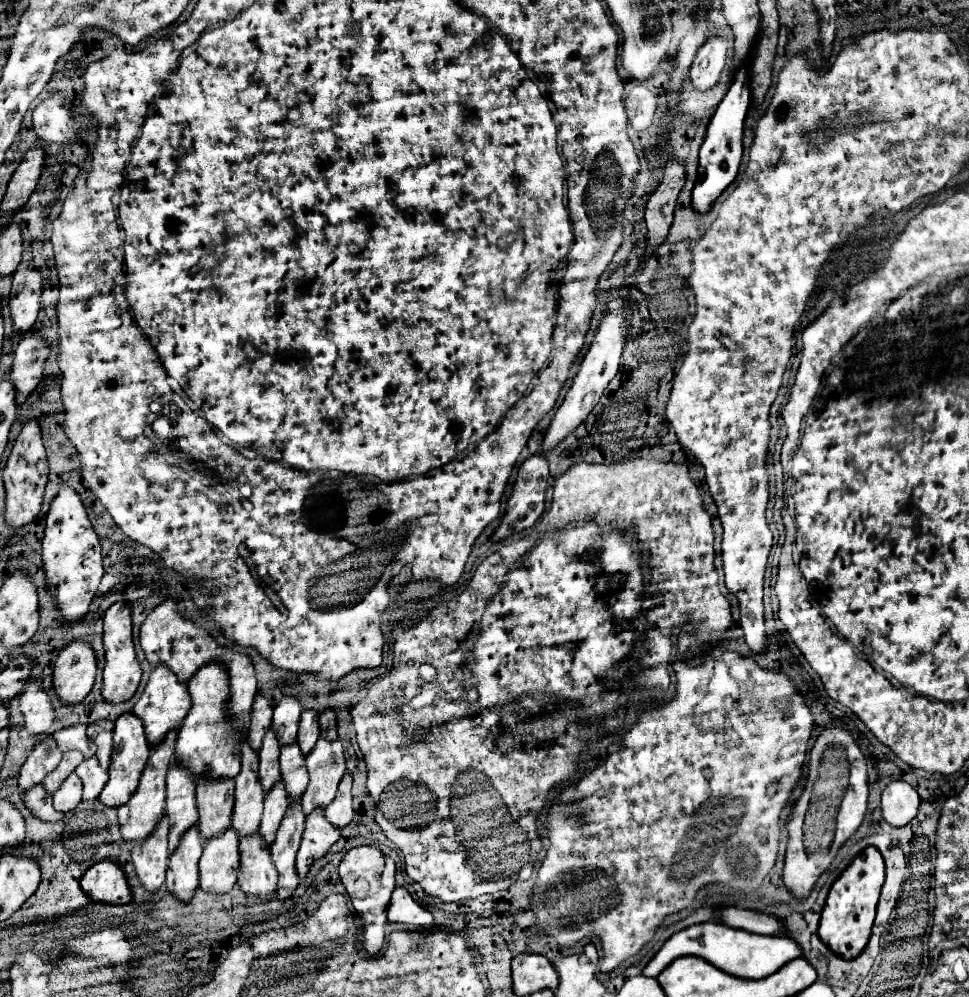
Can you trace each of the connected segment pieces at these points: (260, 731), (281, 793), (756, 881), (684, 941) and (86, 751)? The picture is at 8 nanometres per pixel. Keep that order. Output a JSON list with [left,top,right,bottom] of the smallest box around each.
[[248,693,272,753],[258,781,288,845],[532,629,814,973],[644,923,800,979],[52,725,96,759]]

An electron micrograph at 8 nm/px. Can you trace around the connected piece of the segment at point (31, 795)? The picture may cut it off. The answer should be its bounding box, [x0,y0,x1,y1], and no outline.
[22,785,64,823]

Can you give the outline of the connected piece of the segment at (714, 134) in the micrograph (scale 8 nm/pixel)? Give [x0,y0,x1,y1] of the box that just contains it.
[692,65,750,213]

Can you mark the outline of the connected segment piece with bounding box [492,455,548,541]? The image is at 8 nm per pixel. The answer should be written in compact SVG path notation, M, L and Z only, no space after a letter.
M532 455L520 465L506 505L506 515L494 531L492 541L502 541L510 537L510 531L524 531L538 521L546 503L546 481L548 463L542 455Z

